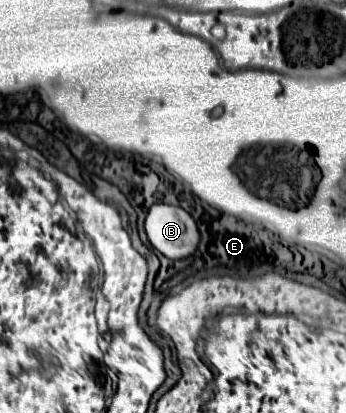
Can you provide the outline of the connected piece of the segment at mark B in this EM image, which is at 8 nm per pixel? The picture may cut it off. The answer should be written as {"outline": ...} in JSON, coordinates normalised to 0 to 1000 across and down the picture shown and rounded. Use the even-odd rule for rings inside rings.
{"outline":[[[477,492],[431,506],[419,559],[436,593],[500,632],[558,617],[581,579],[558,525],[535,506]]]}

